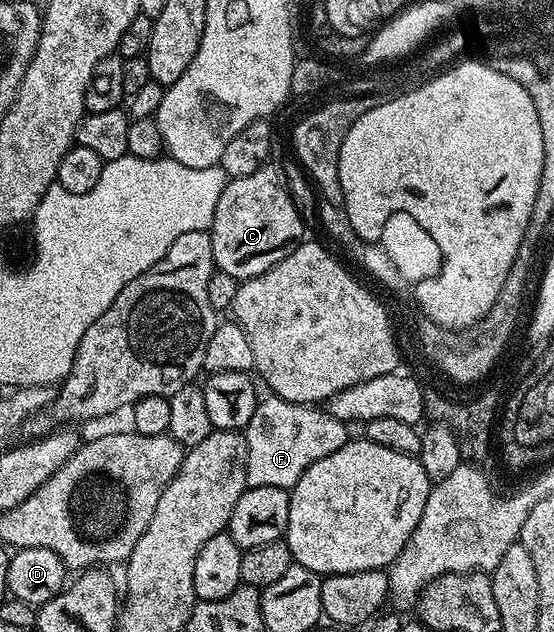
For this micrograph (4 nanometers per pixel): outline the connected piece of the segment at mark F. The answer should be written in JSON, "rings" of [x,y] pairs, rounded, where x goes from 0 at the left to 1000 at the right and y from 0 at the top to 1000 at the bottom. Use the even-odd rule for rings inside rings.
{"rings":[[[500,627],[471,631],[442,677],[444,767],[523,775],[585,722],[599,722],[625,699],[623,669],[606,665],[594,647],[563,639],[522,636]]]}

